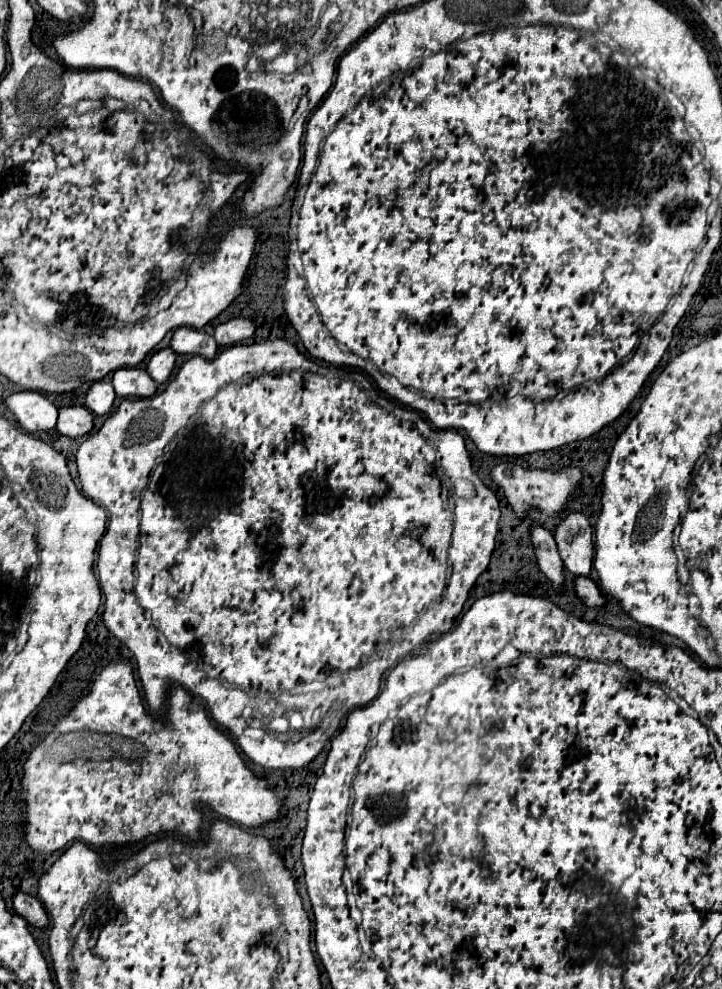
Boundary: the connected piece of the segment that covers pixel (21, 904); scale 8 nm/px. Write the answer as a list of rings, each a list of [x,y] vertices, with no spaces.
[[[23,892],[15,894],[15,898],[13,898],[13,910],[19,916],[23,916],[35,928],[47,928],[49,926],[47,912],[45,912],[43,904],[35,896],[29,896],[29,894],[23,894]]]

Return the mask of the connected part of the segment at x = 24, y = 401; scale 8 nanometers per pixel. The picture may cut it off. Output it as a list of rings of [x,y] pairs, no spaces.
[[[15,392],[5,400],[5,404],[27,432],[47,432],[57,424],[57,406],[41,392]]]

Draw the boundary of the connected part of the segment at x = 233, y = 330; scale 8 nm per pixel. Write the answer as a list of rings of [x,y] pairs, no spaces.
[[[233,318],[225,324],[219,324],[215,328],[215,340],[219,346],[229,346],[237,344],[241,340],[251,338],[255,332],[255,322],[249,318]]]

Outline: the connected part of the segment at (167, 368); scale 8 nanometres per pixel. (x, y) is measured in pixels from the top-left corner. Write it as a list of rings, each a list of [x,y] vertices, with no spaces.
[[[163,348],[159,352],[155,352],[147,364],[147,372],[149,376],[157,382],[157,384],[163,384],[167,382],[167,378],[171,376],[173,368],[175,368],[175,360],[177,360],[177,354],[173,352],[173,348]]]

